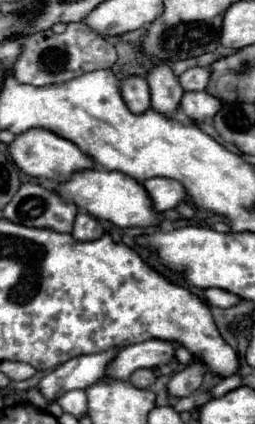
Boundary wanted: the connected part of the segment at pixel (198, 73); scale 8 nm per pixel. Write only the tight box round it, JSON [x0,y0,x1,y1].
[178,67,210,91]

